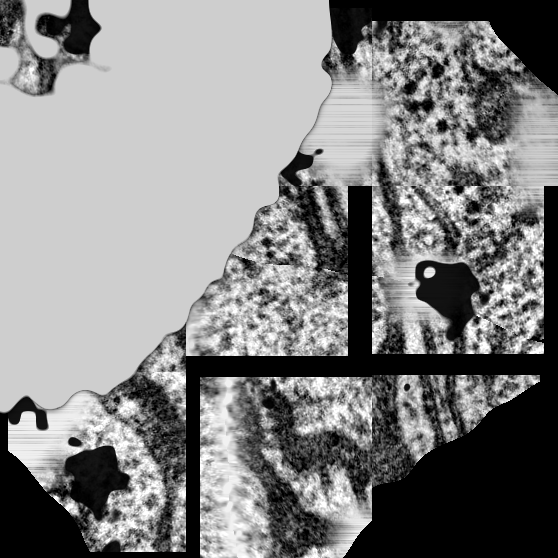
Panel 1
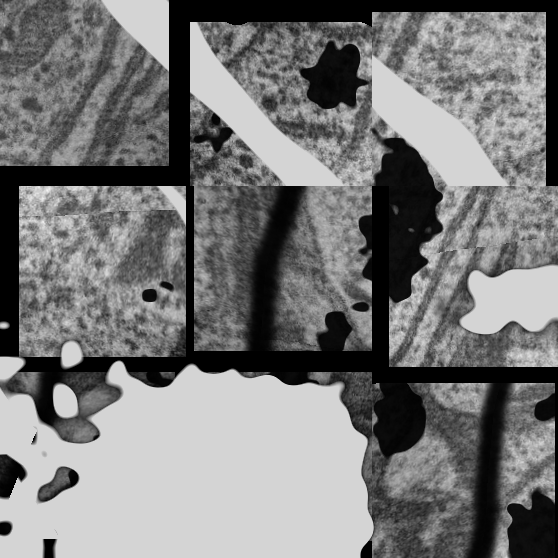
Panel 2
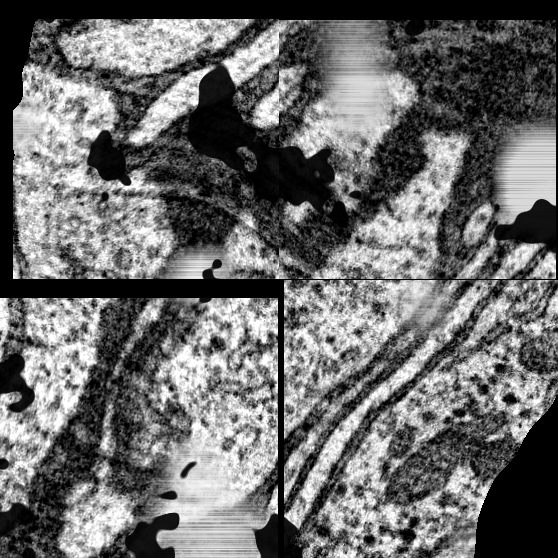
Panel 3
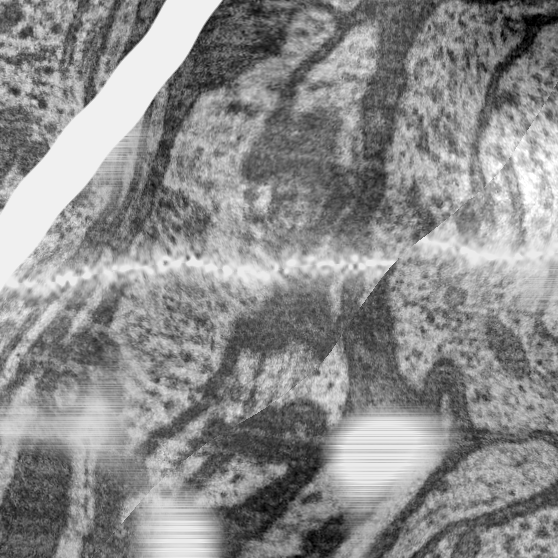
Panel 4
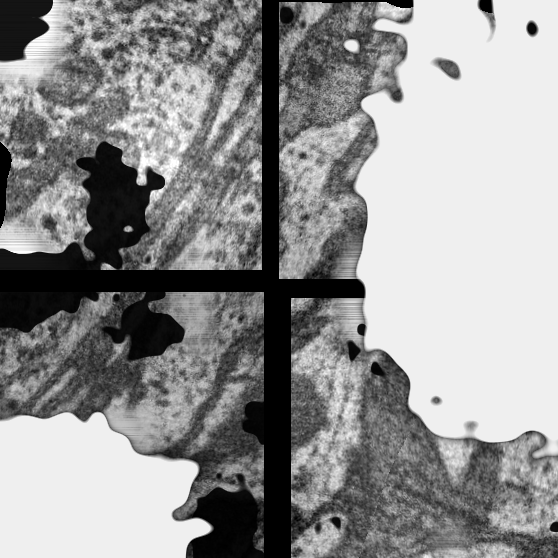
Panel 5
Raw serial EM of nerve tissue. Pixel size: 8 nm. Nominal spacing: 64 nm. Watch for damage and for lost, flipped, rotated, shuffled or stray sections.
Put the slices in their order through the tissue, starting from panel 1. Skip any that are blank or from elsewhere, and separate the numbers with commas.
1, 2, 3, 4, 5

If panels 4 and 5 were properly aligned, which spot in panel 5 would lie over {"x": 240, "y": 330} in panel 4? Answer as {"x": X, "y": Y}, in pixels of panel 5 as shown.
{"x": 239, "y": 364}

